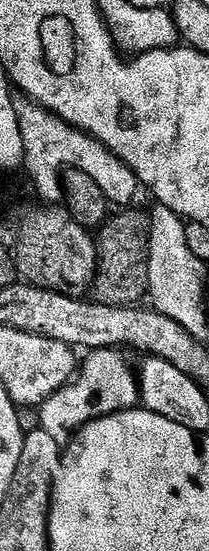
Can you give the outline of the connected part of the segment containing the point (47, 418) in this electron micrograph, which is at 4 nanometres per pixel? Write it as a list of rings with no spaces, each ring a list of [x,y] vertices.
[[[117,349],[89,351],[74,380],[39,405],[39,427],[51,435],[60,448],[65,447],[83,425],[110,416],[112,413],[122,412],[132,406],[130,398],[139,397],[135,373],[130,372],[125,358],[120,355],[122,354]]]

